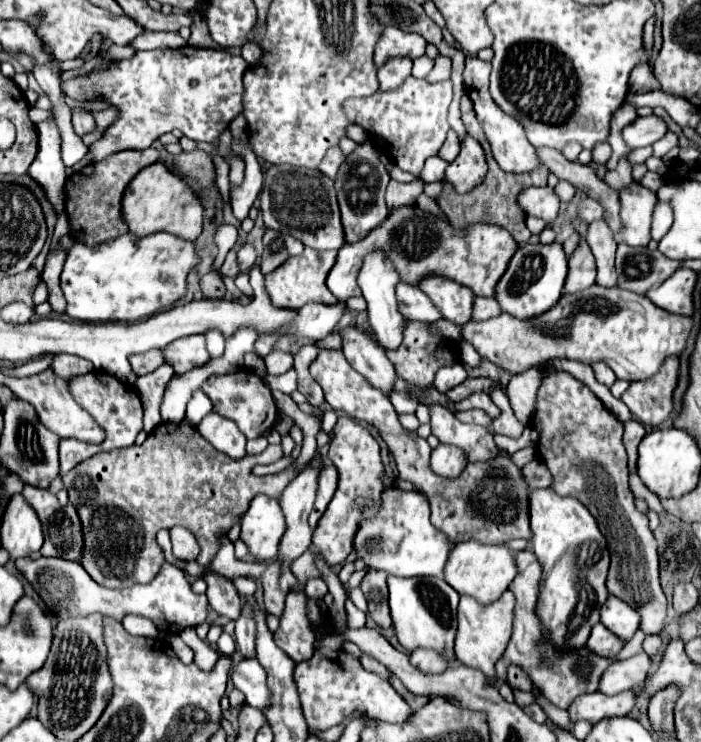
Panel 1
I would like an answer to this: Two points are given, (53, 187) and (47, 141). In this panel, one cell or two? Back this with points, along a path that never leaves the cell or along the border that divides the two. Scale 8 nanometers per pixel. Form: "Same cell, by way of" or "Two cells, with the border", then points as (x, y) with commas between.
Same cell, by way of (51, 182)

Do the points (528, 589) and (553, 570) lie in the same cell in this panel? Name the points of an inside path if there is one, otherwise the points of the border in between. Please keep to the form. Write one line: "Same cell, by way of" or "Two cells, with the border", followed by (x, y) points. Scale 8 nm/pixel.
Two cells, with the border (530, 547), (538, 561), (542, 564), (543, 579), (539, 586), (537, 614), (540, 616), (547, 638), (550, 640)

